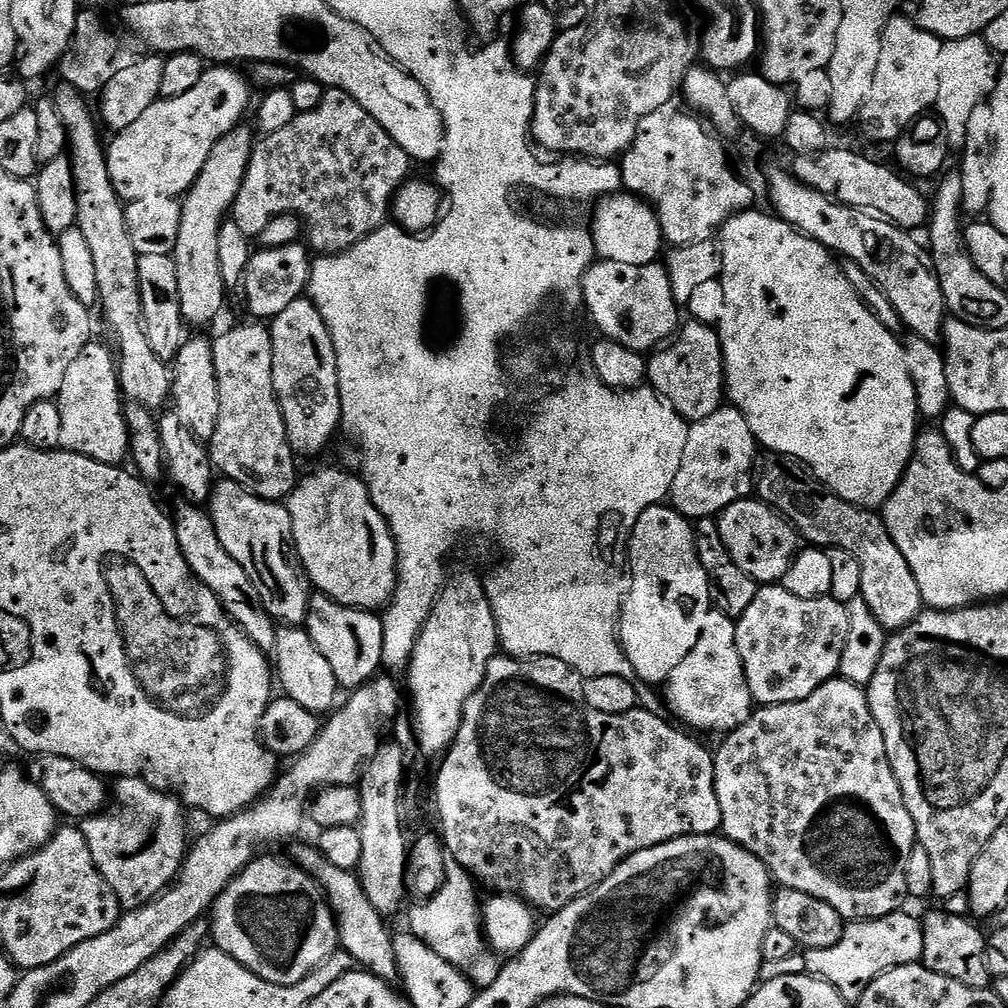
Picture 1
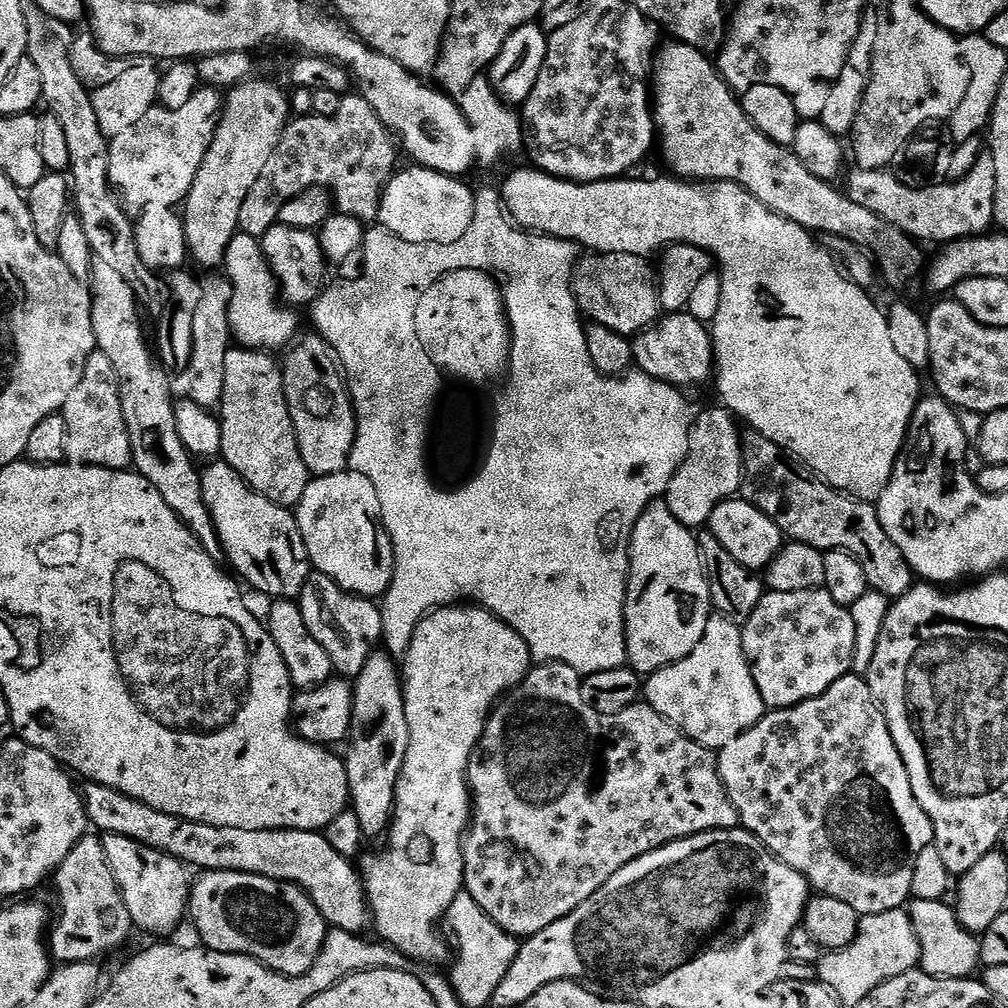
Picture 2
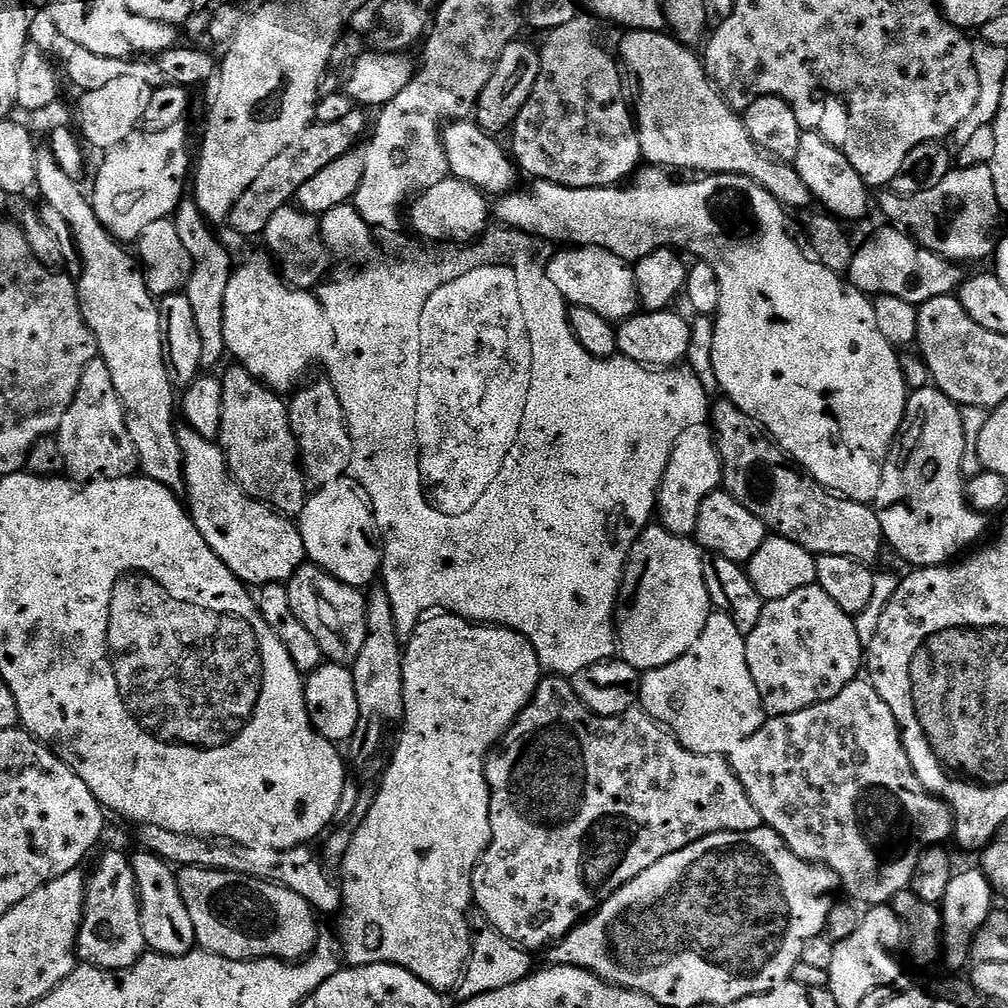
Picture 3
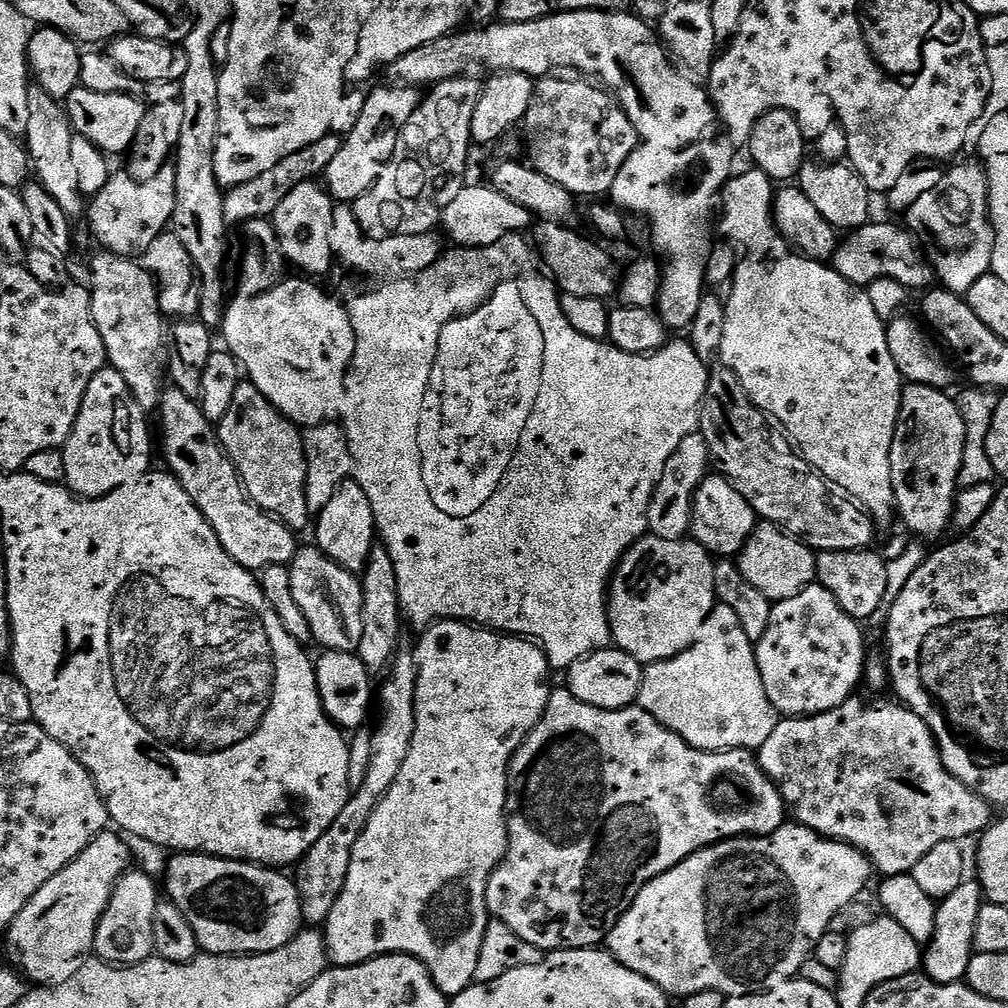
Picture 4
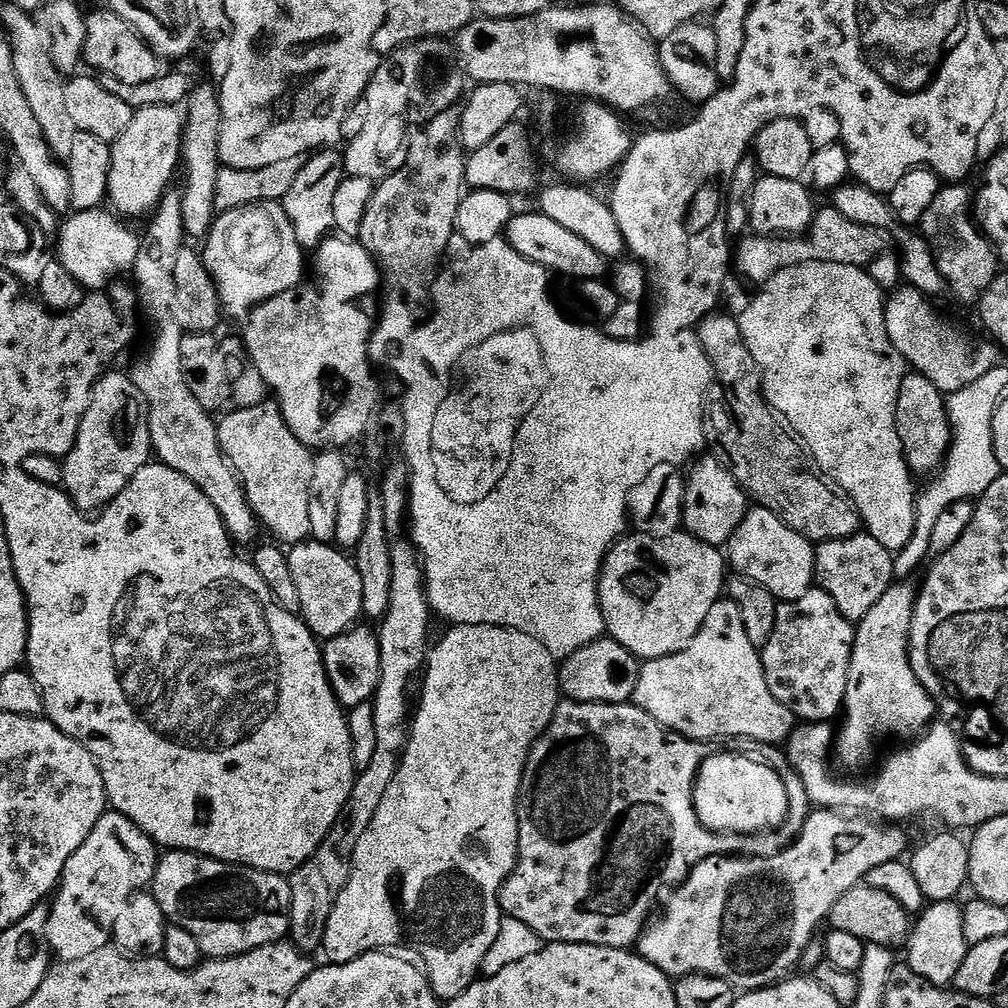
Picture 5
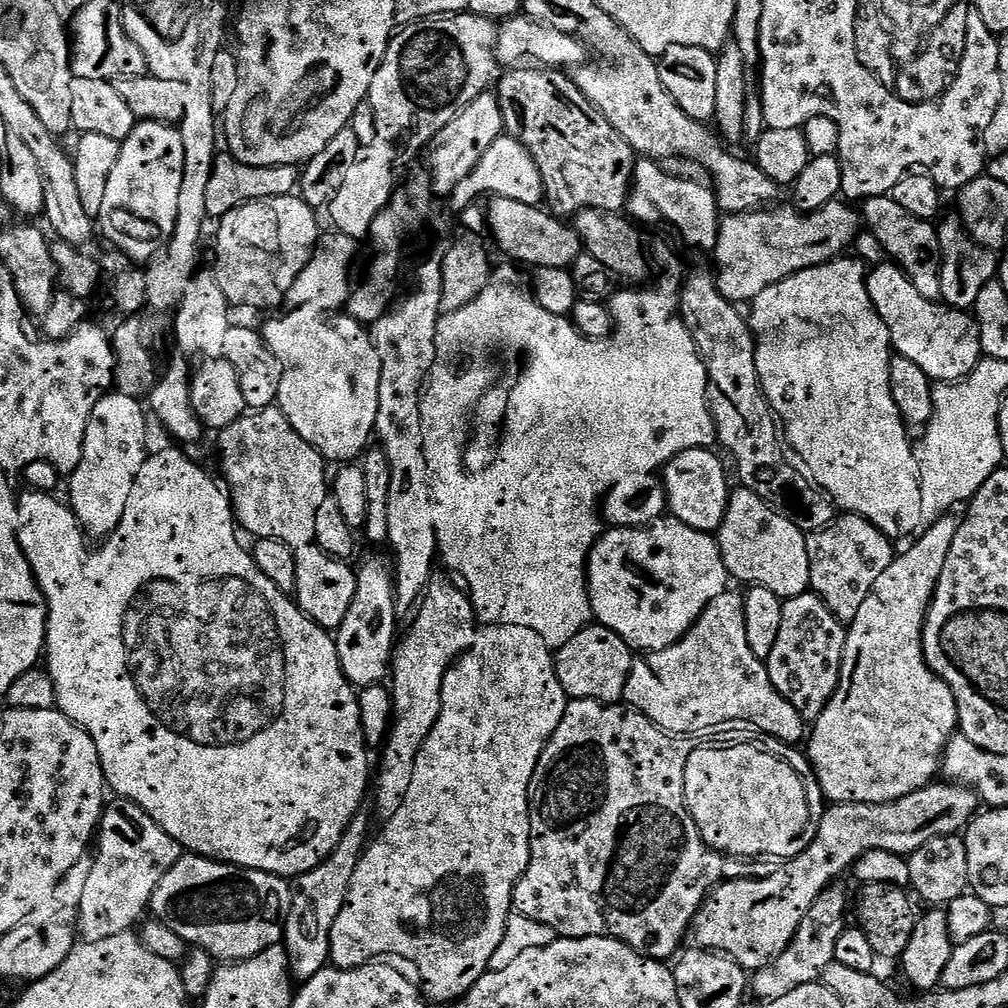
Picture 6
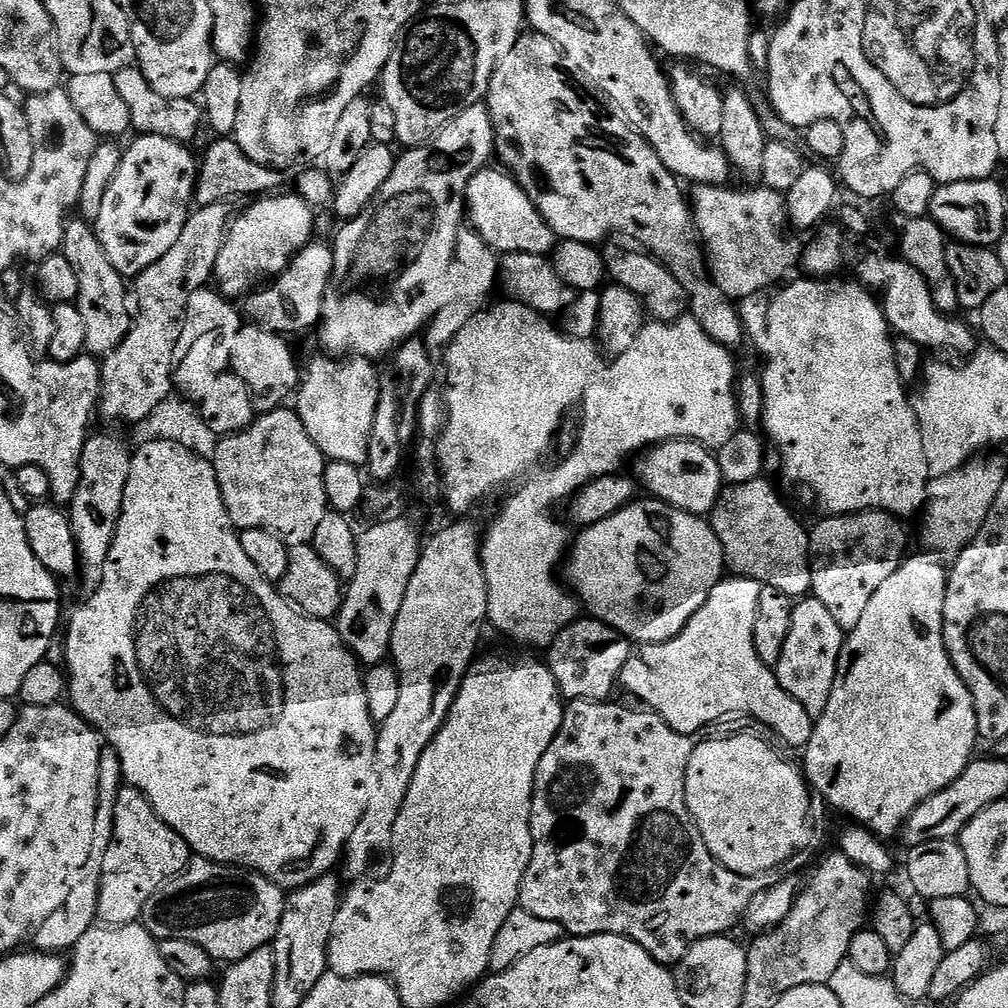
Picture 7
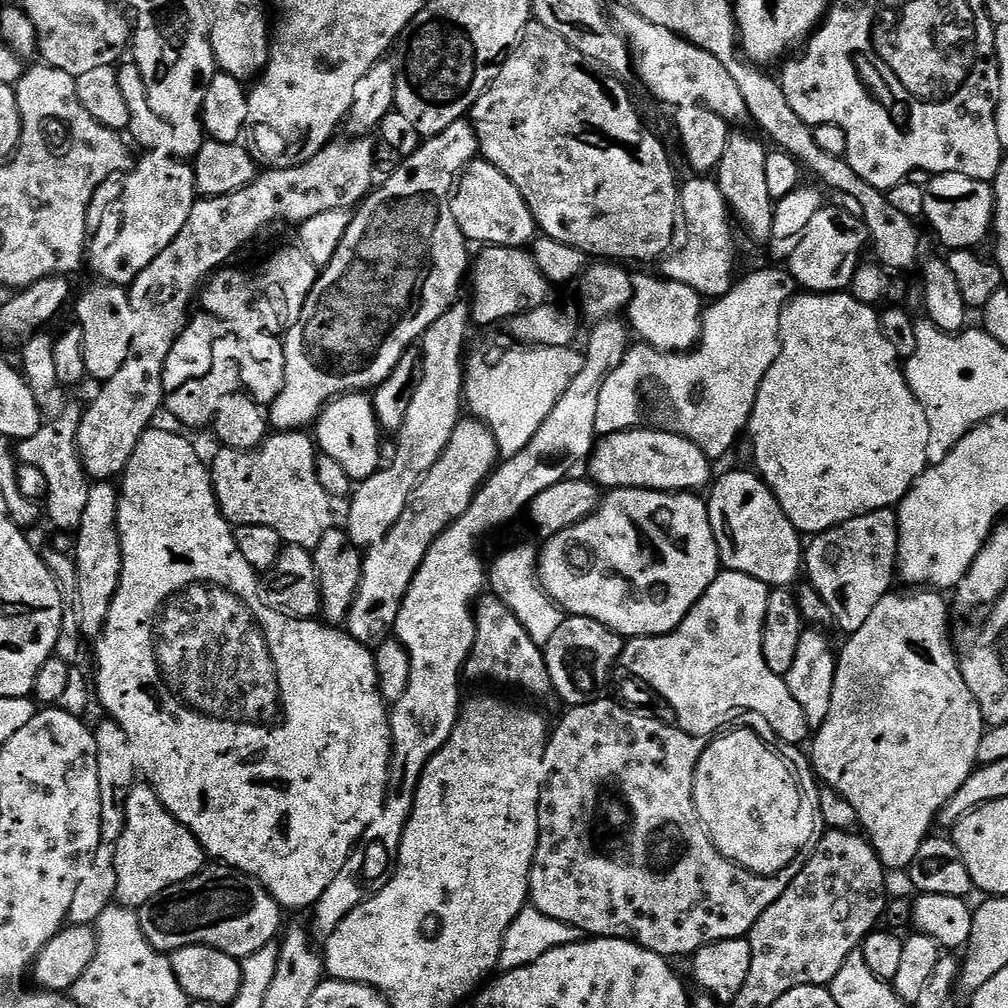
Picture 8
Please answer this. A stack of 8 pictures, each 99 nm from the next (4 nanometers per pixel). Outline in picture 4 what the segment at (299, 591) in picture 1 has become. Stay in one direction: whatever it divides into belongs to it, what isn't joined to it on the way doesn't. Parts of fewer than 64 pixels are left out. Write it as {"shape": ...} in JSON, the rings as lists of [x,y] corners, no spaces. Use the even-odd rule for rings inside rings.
{"shape":[[[175,386],[169,389],[169,392],[168,389],[161,391],[158,409],[158,440],[164,443],[167,471],[176,477],[186,494],[190,494],[206,522],[210,522],[214,534],[218,534],[218,542],[222,542],[226,554],[230,554],[234,562],[249,570],[262,570],[274,564],[291,564],[298,551],[298,543],[292,537],[295,536],[293,529],[287,528],[282,521],[269,516],[248,499],[236,468],[224,455],[213,421],[206,418],[193,397]]]}

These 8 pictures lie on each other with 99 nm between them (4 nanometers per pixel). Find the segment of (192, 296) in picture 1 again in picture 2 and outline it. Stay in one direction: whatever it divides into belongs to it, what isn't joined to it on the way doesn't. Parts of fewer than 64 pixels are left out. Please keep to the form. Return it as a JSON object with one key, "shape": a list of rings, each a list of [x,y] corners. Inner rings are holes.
{"shape":[[[253,78],[227,93],[220,125],[182,201],[188,254],[193,261],[208,268],[204,270],[216,270],[223,265],[230,242],[240,232],[238,214],[242,214],[242,202],[246,202],[246,194],[250,194],[254,182],[258,182],[258,174],[262,174],[266,162],[270,162],[270,154],[274,154],[290,123],[285,89],[269,80]]]}

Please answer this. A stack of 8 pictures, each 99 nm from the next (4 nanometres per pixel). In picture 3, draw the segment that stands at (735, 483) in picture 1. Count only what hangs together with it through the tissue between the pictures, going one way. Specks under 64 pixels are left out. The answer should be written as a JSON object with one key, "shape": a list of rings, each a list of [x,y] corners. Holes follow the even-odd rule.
{"shape":[[[707,423],[691,424],[678,434],[670,462],[664,471],[660,490],[656,493],[656,512],[662,527],[675,536],[691,537],[698,526],[698,510],[702,502],[724,482],[724,459],[716,445],[716,433]]]}

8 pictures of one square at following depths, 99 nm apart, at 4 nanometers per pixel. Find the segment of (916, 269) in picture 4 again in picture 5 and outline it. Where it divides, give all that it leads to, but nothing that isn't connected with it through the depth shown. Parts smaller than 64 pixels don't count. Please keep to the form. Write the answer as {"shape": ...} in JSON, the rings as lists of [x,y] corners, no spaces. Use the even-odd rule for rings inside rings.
{"shape":[[[831,206],[821,207],[812,226],[803,238],[777,238],[774,236],[758,236],[748,234],[734,248],[734,268],[741,272],[755,286],[763,285],[776,272],[783,268],[793,268],[796,264],[805,264],[811,260],[818,262],[838,262],[842,266],[858,266],[867,269],[869,264],[878,258],[878,254],[886,251],[885,233],[878,228],[862,226],[858,222],[850,222],[850,218],[838,214]]]}

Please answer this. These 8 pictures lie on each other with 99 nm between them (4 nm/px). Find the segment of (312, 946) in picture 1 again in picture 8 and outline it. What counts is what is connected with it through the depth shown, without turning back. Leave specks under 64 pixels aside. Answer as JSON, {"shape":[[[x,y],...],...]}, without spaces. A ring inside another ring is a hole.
{"shape":[[[219,862],[204,867],[198,874],[194,874],[194,878],[186,882],[178,882],[162,890],[162,894],[150,898],[150,902],[143,904],[138,911],[142,922],[142,934],[146,934],[148,941],[161,954],[171,954],[182,946],[201,944],[217,948],[237,958],[247,958],[258,950],[262,950],[267,944],[273,943],[281,931],[282,909],[274,897],[254,877],[247,876],[246,873],[239,872],[237,868],[230,868]]]}

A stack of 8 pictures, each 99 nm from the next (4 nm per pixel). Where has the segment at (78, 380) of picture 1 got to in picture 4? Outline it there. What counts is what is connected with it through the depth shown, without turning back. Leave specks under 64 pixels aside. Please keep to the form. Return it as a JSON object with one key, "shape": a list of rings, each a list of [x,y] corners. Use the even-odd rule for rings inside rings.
{"shape":[[[105,366],[102,370],[98,370],[98,374],[94,374],[94,378],[90,378],[90,386],[86,386],[86,394],[82,398],[82,406],[78,418],[74,422],[74,430],[70,434],[70,438],[64,443],[62,449],[64,461],[66,462],[66,474],[63,483],[67,485],[71,491],[75,492],[81,498],[95,498],[97,496],[105,496],[114,491],[118,486],[122,486],[126,482],[130,482],[134,478],[138,478],[142,474],[146,474],[153,467],[152,464],[152,440],[154,444],[154,436],[148,433],[148,420],[146,410],[134,398],[134,394],[130,394],[130,386],[126,386],[126,378],[122,378],[122,374],[118,374],[118,370],[114,370],[111,366]]]}

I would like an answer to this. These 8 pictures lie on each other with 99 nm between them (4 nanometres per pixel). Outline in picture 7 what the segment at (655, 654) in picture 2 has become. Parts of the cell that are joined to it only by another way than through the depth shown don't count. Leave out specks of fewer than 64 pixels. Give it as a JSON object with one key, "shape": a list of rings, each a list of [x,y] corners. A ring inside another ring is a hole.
{"shape":[[[637,498],[632,503],[627,504],[618,514],[610,518],[602,518],[602,522],[591,524],[589,528],[583,529],[579,533],[581,536],[571,541],[570,551],[566,556],[566,568],[568,564],[568,580],[571,591],[578,597],[579,603],[589,608],[591,615],[604,624],[610,625],[614,630],[618,630],[623,636],[628,637],[629,641],[641,644],[661,644],[670,638],[674,638],[694,618],[694,614],[710,598],[710,590],[722,579],[726,572],[724,563],[724,551],[722,542],[718,542],[718,534],[714,534],[711,523],[703,516],[695,516],[689,512],[678,510],[674,506],[664,504],[655,498]]]}

